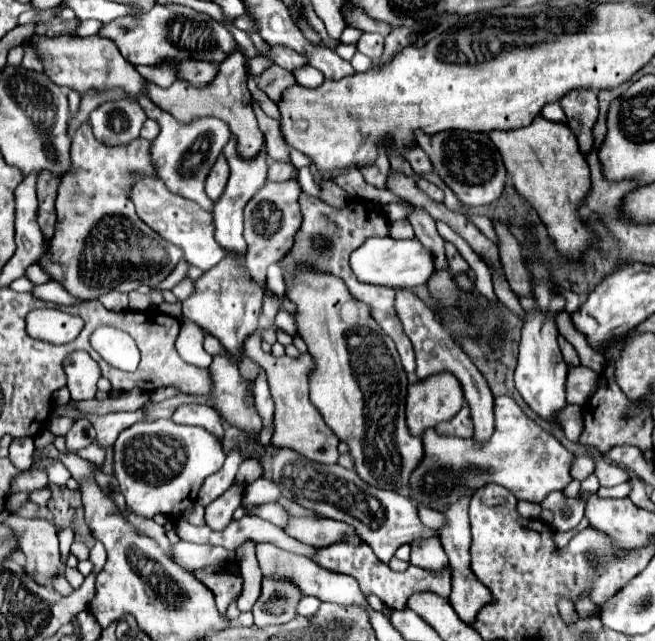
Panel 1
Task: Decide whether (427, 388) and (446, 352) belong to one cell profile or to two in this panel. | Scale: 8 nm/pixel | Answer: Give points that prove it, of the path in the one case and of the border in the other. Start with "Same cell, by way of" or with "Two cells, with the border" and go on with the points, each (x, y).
Two cells, with the border (415, 378), (422, 380), (442, 371), (450, 371), (462, 384), (465, 391), (465, 404)

